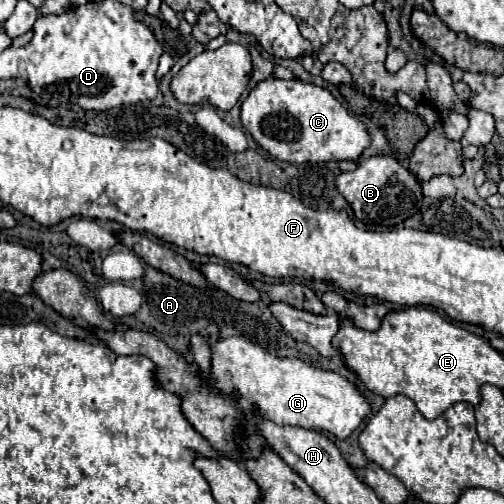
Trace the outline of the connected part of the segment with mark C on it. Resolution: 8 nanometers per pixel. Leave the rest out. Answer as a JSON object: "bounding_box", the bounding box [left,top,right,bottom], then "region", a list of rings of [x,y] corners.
{"bounding_box":[240,79,370,163],"region":[[[264,79],[240,105],[240,121],[252,139],[278,161],[326,163],[354,161],[370,145],[368,131],[324,87],[300,79]]]}

